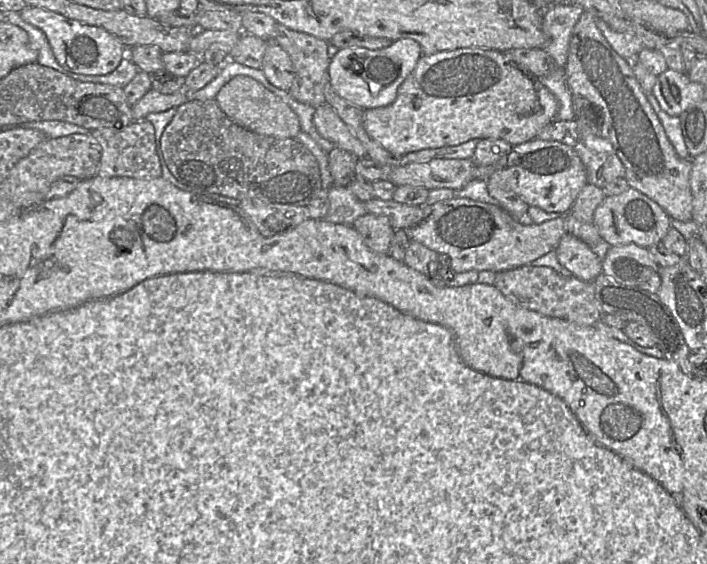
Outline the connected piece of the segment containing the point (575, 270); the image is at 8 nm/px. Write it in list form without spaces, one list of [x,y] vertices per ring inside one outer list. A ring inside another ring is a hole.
[[[566,234],[555,249],[559,263],[575,277],[592,282],[602,274],[602,259],[579,238]]]

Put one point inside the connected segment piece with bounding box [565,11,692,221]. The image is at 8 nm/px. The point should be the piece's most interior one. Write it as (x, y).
(608, 101)

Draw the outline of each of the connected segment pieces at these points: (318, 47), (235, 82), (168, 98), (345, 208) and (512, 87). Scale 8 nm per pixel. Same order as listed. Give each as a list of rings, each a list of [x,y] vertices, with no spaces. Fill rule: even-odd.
[[[277,23],[271,42],[281,46],[293,64],[295,79],[289,93],[299,102],[317,108],[325,104],[324,87],[328,83],[328,67],[333,55],[333,47],[328,41],[312,35],[288,29]]]
[[[233,77],[220,89],[215,101],[230,120],[256,134],[277,139],[294,139],[301,131],[297,114],[274,93],[251,77]]]
[[[184,87],[172,94],[164,94],[151,89],[131,107],[133,122],[146,121],[146,116],[151,113],[177,108],[189,99],[190,94]]]
[[[332,185],[328,190],[329,210],[326,221],[352,226],[356,219],[368,213],[349,187]]]
[[[481,47],[457,48],[442,51],[431,55],[422,55],[414,70],[406,77],[399,86],[397,96],[393,103],[385,107],[372,108],[363,112],[363,127],[369,137],[378,143],[382,148],[396,156],[404,156],[411,152],[423,149],[442,148],[456,146],[468,141],[479,139],[501,139],[509,142],[512,146],[536,138],[538,132],[553,121],[558,113],[558,99],[545,87],[540,79],[533,75],[526,68],[513,60],[506,52]]]

